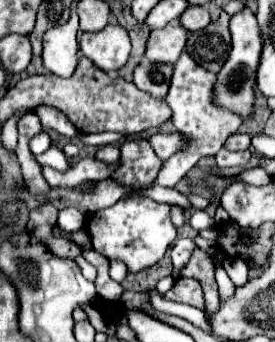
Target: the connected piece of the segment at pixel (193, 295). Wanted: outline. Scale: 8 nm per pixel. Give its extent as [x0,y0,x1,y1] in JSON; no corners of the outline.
[166,279,204,309]

